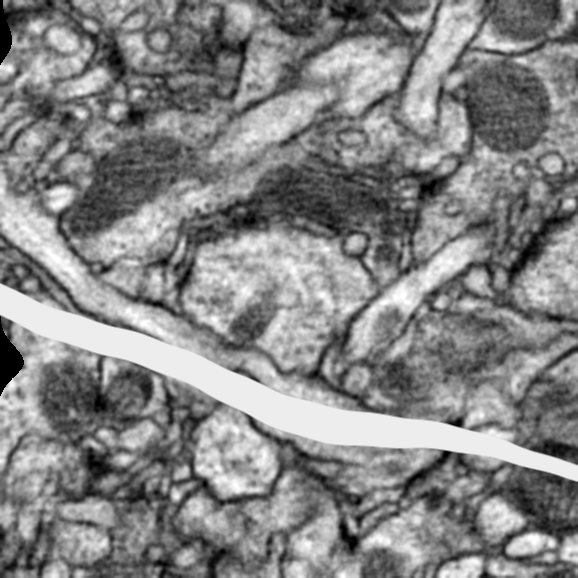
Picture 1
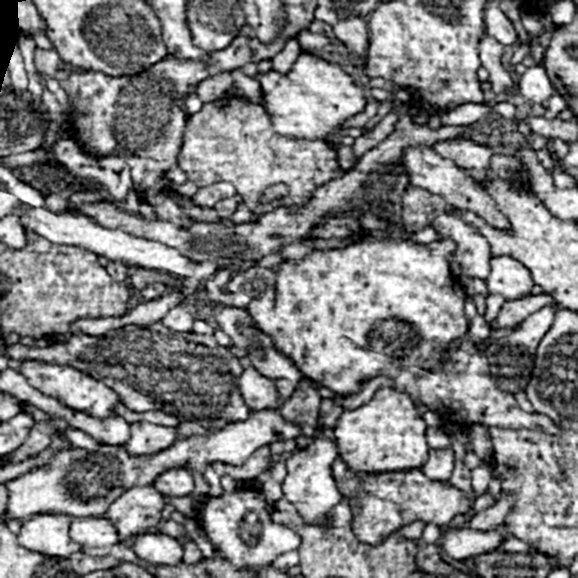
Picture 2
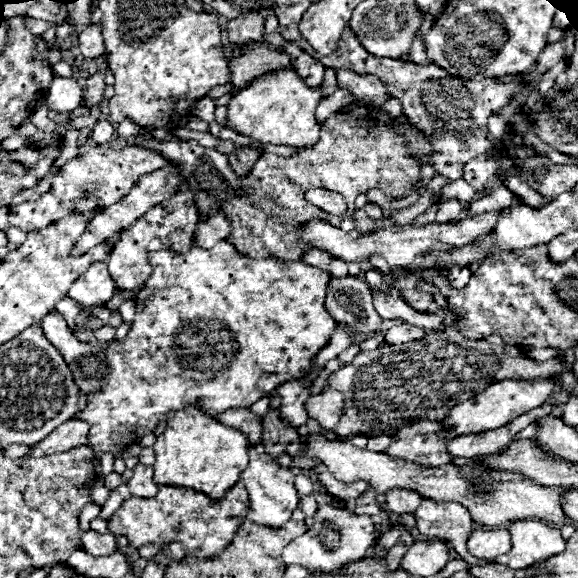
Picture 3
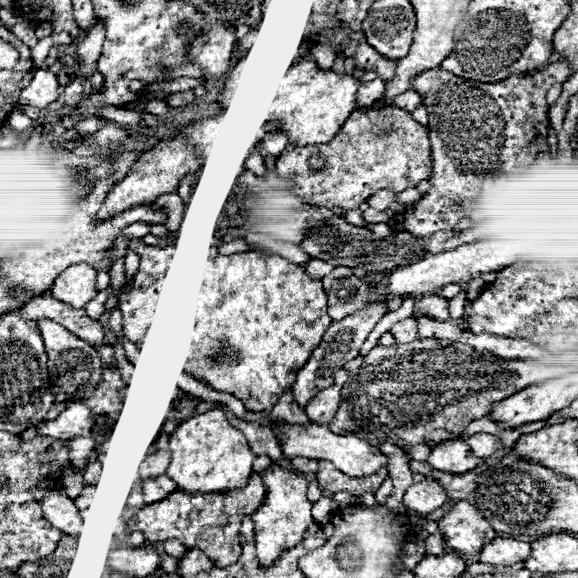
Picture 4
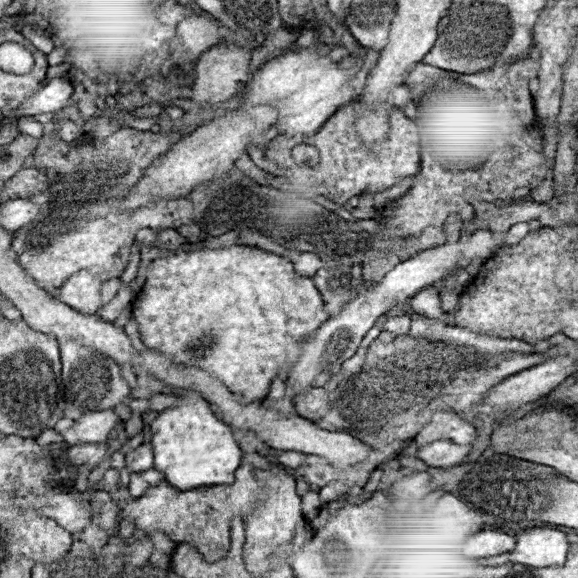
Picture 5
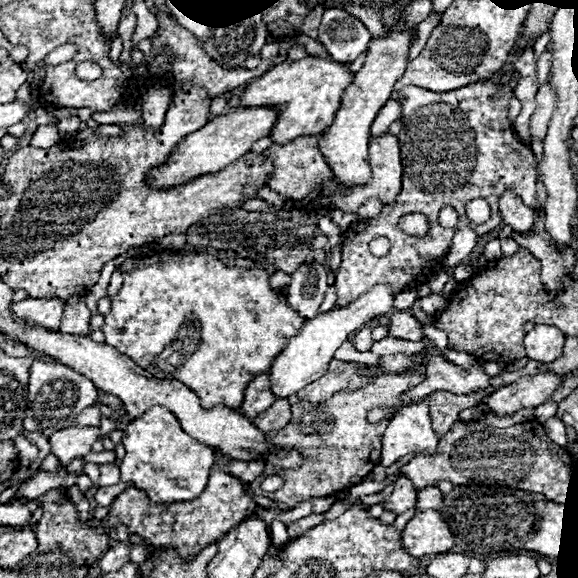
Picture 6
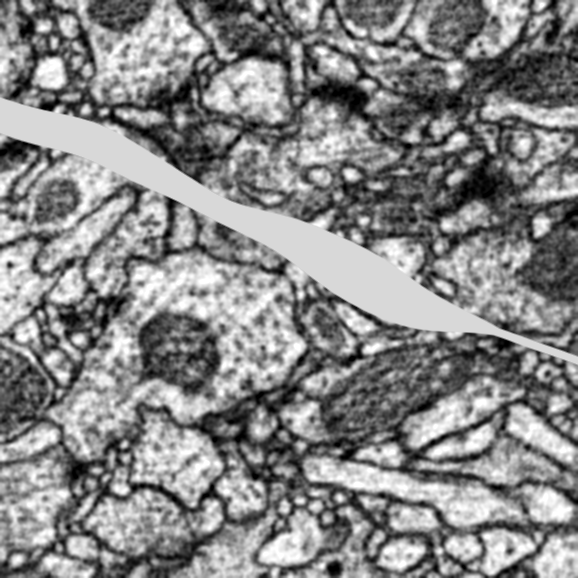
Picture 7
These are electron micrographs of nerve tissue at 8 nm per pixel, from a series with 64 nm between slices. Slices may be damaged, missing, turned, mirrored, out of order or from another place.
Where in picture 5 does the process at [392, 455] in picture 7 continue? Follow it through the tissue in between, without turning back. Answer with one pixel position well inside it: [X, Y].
[440, 454]

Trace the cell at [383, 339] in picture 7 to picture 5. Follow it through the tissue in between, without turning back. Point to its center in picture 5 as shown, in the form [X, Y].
[400, 326]

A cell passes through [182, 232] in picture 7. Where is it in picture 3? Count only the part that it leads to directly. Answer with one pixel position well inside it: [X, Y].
[217, 229]

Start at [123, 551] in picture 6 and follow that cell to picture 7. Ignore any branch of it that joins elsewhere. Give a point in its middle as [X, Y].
[60, 567]

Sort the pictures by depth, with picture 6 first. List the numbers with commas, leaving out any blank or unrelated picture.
6, 1, 5, 4, 2, 3, 7

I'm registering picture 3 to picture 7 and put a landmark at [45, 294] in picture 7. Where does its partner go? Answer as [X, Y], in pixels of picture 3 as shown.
[73, 286]

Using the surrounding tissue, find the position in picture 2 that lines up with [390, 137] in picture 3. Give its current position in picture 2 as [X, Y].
[205, 133]

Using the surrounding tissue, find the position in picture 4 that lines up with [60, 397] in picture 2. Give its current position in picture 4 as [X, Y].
[541, 416]

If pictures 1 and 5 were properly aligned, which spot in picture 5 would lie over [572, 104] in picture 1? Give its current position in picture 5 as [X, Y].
[523, 124]

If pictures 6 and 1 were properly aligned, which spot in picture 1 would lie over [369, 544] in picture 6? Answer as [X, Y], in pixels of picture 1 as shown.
[444, 528]

